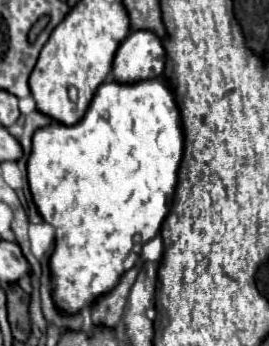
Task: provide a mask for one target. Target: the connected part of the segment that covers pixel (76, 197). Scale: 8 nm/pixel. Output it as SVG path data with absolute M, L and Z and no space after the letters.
M148 79L148 81L140 81L134 85L120 85L116 81L110 83L102 83L86 111L86 115L72 127L60 125L60 123L52 123L44 129L38 129L32 137L32 153L28 157L28 185L30 185L30 193L32 193L32 201L36 203L38 213L42 215L42 219L46 223L50 223L56 229L56 241L54 241L54 251L50 255L50 279L52 279L52 299L56 303L58 309L76 315L80 313L84 307L92 307L96 303L98 297L110 293L122 279L122 275L132 269L136 265L136 261L140 259L140 251L142 245L150 239L154 239L160 233L162 221L166 219L170 205L172 205L172 197L174 197L174 187L176 187L176 173L178 173L178 163L182 159L182 127L180 127L180 115L178 115L178 107L174 101L174 95L170 91L170 87L164 83L164 79Z

